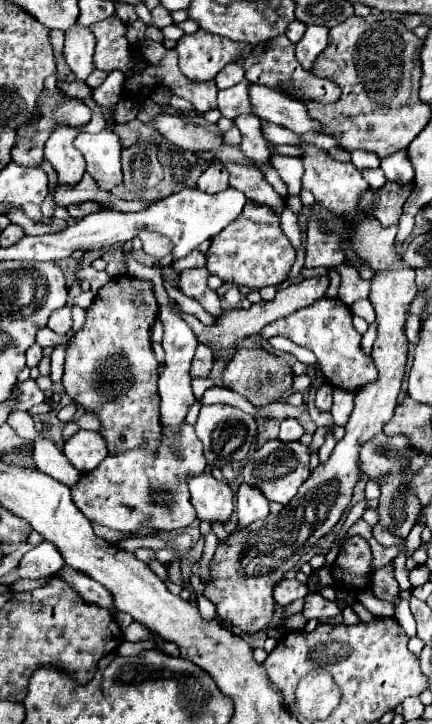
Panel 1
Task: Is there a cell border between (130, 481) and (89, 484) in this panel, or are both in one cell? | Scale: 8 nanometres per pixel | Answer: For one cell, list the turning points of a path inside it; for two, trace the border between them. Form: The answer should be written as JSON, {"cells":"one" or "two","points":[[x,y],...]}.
{"cells":"one","points":[[106,493]]}

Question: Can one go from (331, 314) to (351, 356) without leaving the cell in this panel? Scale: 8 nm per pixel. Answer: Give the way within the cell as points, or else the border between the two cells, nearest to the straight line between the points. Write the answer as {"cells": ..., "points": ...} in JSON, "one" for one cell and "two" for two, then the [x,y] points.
{"cells":"one","points":[[339,316]]}

